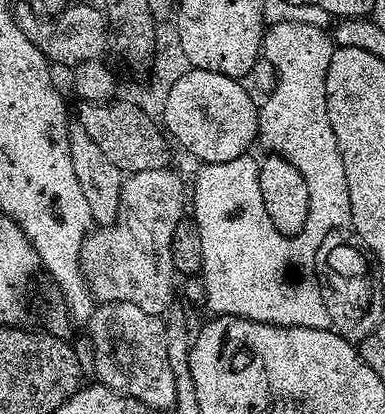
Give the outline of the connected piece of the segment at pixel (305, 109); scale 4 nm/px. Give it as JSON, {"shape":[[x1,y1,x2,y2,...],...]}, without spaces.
{"shape":[[303,19,298,22,281,22,281,24,273,24,265,31,264,42,262,45,262,56,266,61,272,63,272,68,276,71,276,89,273,90,272,96,278,103,284,104,276,112,276,120,280,123,280,128,284,131,284,140,280,136,276,136,272,140,271,151,287,158,290,163,298,170,298,174,302,174,302,178,306,182,306,190,308,191,308,213,306,214,306,222,304,229,297,232,295,236,285,236,282,240,276,240,276,236,272,236,272,240,264,240,264,213,265,212,248,212,248,224,244,224,244,212,200,212,200,221,196,223,198,226,198,234,202,234,202,266,200,272,203,275,206,286,206,294,208,295,207,307,213,308,213,313,222,316,241,316,247,320,257,320,263,324,277,324,283,328,328,328,328,315,326,314,326,302,322,298,322,281,316,270,316,258,322,246,322,242,333,232,344,230,352,223,352,211,350,210,350,190,346,186,346,166,342,166,342,154,338,150,338,142,334,130,330,126,330,118,326,110,326,70,330,66,330,58,332,57,332,49,334,45,332,37,327,31,323,32,320,28,315,28,312,24,307,24]]}

